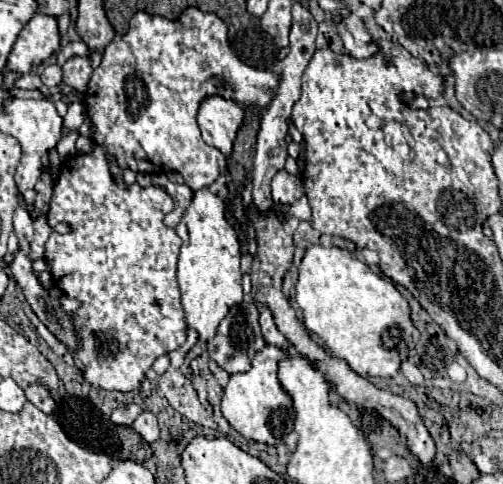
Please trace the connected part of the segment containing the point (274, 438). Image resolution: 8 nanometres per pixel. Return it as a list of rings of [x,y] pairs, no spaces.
[[[267,344],[253,358],[253,366],[249,372],[233,374],[229,378],[221,404],[223,416],[241,436],[269,446],[281,444],[283,438],[293,430],[293,404],[277,380],[277,364],[281,356],[285,356],[281,348],[273,348],[271,344]]]

